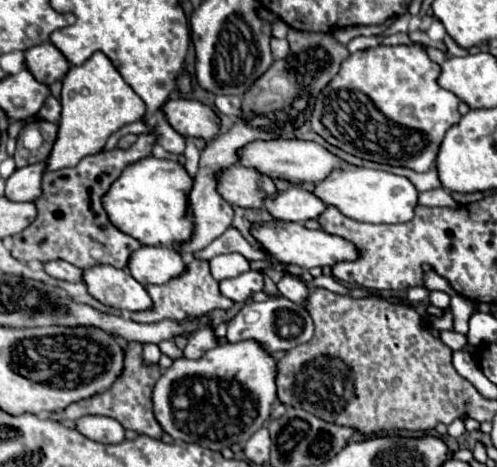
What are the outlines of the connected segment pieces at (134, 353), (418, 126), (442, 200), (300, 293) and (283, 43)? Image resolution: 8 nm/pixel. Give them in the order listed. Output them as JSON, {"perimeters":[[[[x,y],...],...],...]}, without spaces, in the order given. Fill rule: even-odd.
{"perimeters":[[[[130,343],[124,349],[126,349],[124,371],[118,377],[118,381],[112,385],[112,389],[98,393],[94,397],[82,399],[78,403],[72,403],[60,413],[52,413],[52,419],[60,421],[60,423],[74,423],[76,419],[80,419],[84,415],[106,415],[106,417],[120,421],[124,429],[132,429],[132,431],[136,431],[140,435],[148,435],[152,439],[160,439],[164,431],[152,413],[152,389],[160,377],[160,367],[158,365],[142,365],[142,357],[140,357],[142,345],[140,343]]],[[[420,43],[356,51],[342,61],[338,75],[318,95],[310,119],[312,131],[350,155],[430,171],[444,133],[460,121],[460,99],[436,83],[438,73],[440,65],[428,57]]],[[[432,189],[432,191],[420,193],[418,203],[424,205],[424,207],[448,207],[448,209],[458,207],[458,203],[456,203],[456,201],[450,197],[450,193],[444,191],[444,189]]],[[[284,275],[284,277],[280,279],[278,291],[280,291],[284,297],[288,297],[290,301],[294,301],[294,303],[298,303],[298,305],[302,305],[302,307],[306,305],[306,297],[310,297],[308,285],[304,285],[300,279],[290,277],[290,275]]],[[[272,37],[270,47],[272,47],[272,55],[274,55],[276,59],[284,59],[284,57],[288,55],[288,41],[286,41],[286,39],[276,39],[276,37]]]]}

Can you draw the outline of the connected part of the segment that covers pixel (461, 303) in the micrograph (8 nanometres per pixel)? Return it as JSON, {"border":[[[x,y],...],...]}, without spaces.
{"border":[[[454,295],[452,303],[450,303],[450,311],[452,311],[452,317],[454,317],[454,329],[452,331],[466,333],[468,331],[468,319],[474,313],[474,303],[470,299]]]}

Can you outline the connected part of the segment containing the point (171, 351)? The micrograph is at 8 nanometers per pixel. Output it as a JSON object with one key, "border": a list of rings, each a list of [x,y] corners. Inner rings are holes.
{"border":[[[168,339],[168,341],[160,341],[158,347],[160,347],[160,351],[162,351],[164,355],[168,355],[170,359],[178,359],[178,357],[182,357],[182,349],[178,349],[178,347],[174,345],[172,339]]]}

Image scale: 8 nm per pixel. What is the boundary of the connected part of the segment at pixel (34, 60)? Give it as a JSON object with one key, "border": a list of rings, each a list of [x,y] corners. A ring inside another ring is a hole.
{"border":[[[46,41],[26,51],[26,67],[40,83],[52,85],[54,81],[60,81],[66,75],[70,63],[60,49]]]}

